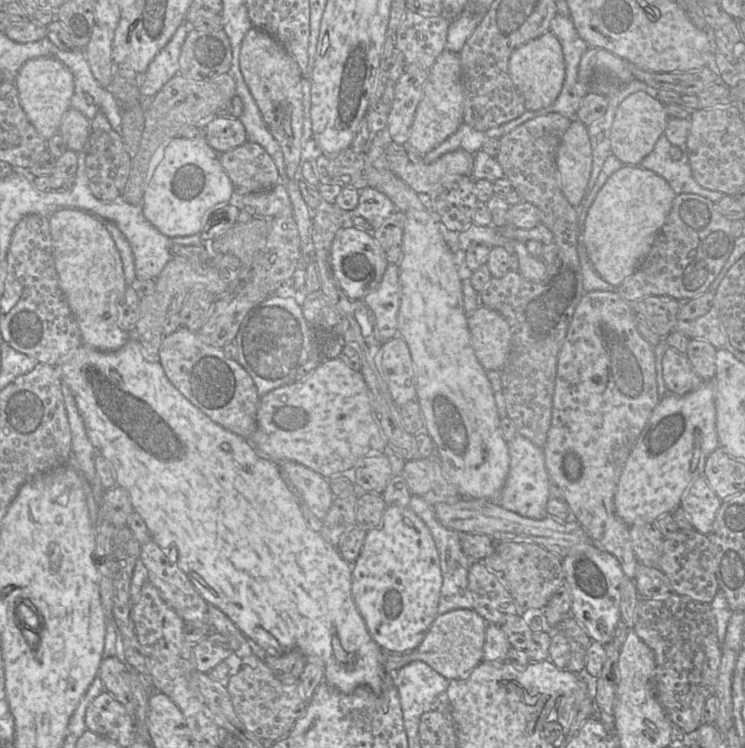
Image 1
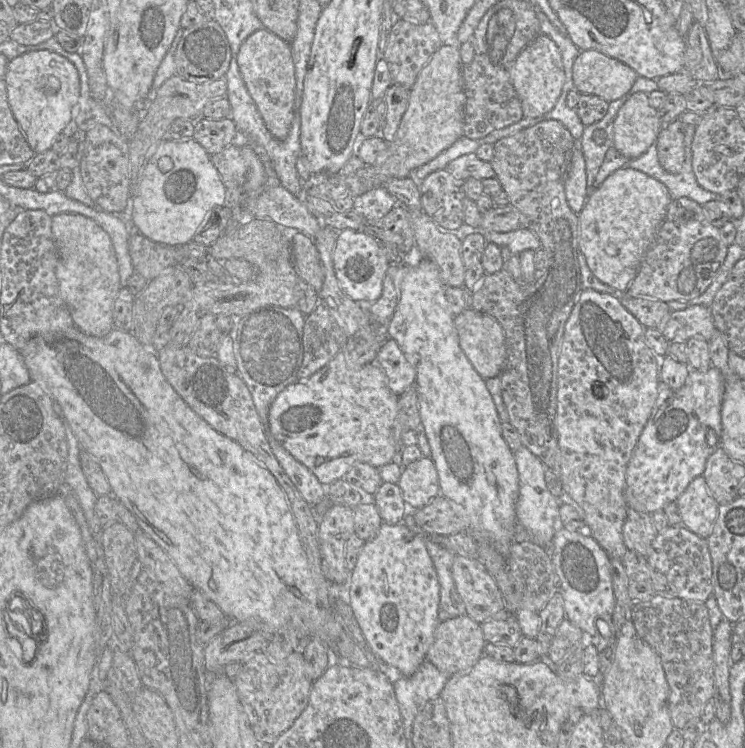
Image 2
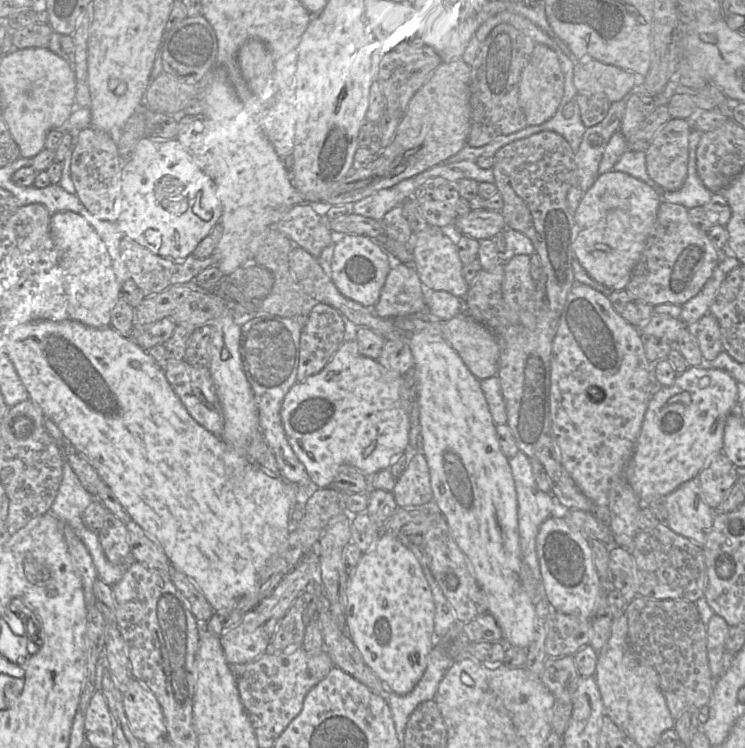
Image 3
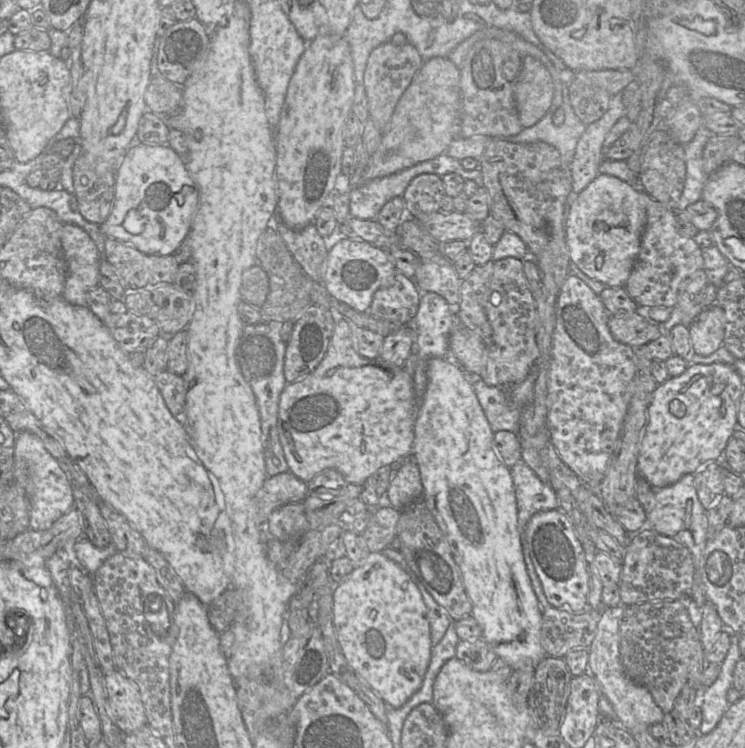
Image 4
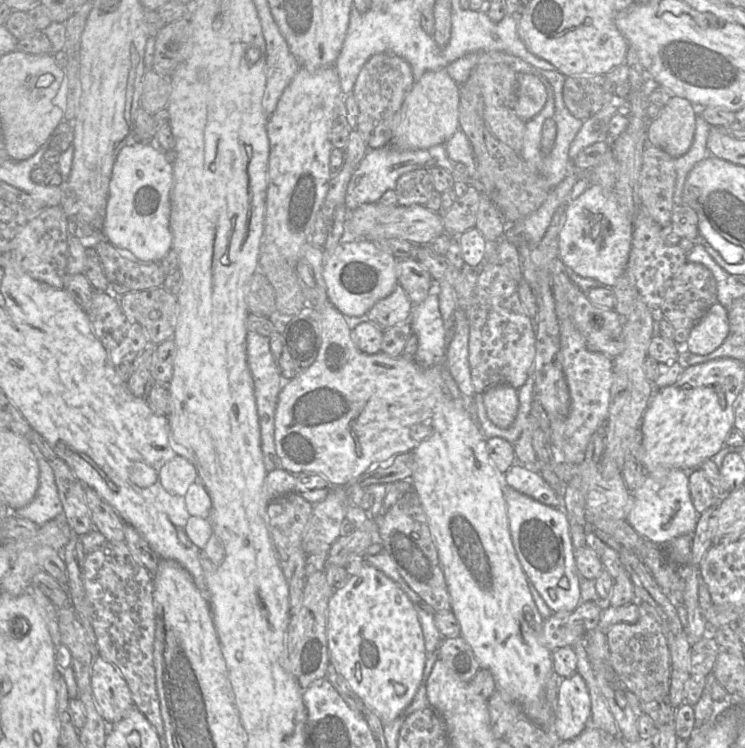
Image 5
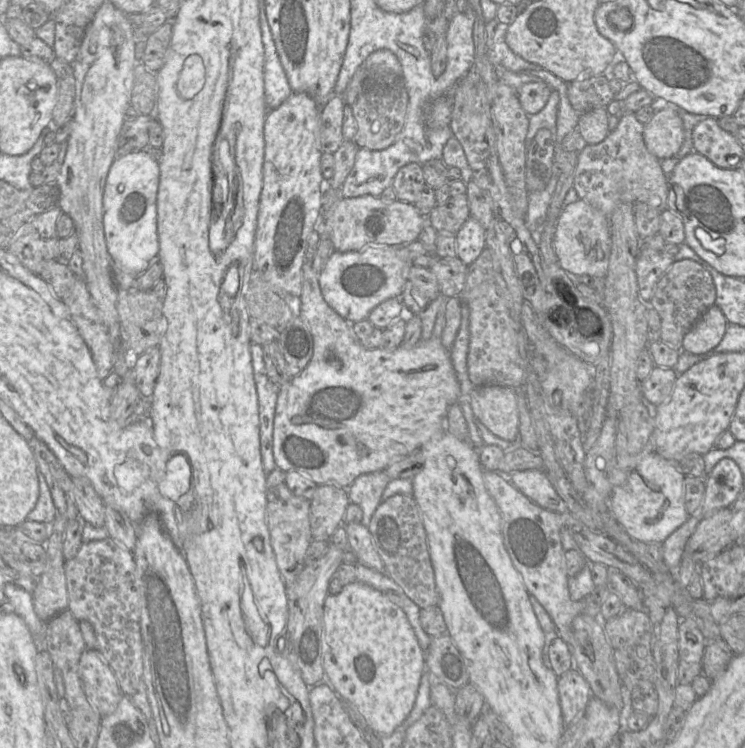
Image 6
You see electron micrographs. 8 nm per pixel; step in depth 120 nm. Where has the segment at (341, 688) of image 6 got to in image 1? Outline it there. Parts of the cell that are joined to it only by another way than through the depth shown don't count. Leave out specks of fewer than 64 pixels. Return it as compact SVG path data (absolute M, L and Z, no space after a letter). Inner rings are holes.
M386 506L379 526L367 531L350 574L355 606L383 651L406 653L420 645L438 615L442 584L439 554L424 521L409 506Z

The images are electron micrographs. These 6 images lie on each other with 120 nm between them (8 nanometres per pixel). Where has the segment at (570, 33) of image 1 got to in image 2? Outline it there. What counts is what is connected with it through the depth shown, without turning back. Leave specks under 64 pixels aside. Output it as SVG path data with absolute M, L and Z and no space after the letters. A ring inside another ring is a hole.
M534 8L544 31L550 33L561 51L565 82L559 97L567 98L570 91L576 89L573 81L573 65L581 50L573 43L568 33L561 33L540 8Z

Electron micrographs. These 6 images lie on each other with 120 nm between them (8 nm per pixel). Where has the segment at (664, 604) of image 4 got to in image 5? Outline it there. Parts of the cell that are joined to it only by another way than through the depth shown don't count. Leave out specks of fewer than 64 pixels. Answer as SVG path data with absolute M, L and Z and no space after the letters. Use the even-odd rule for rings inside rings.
M640 603L638 611L640 614L638 622L616 623L606 633L611 665L627 690L633 692L641 702L668 699L671 656L666 636L652 607Z

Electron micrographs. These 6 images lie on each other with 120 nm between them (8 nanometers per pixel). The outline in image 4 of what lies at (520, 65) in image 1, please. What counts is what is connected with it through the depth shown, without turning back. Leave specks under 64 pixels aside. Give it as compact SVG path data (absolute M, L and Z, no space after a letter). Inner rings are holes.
M526 56L515 84L515 102L523 128L535 125L548 112L554 94L554 84L545 65Z

